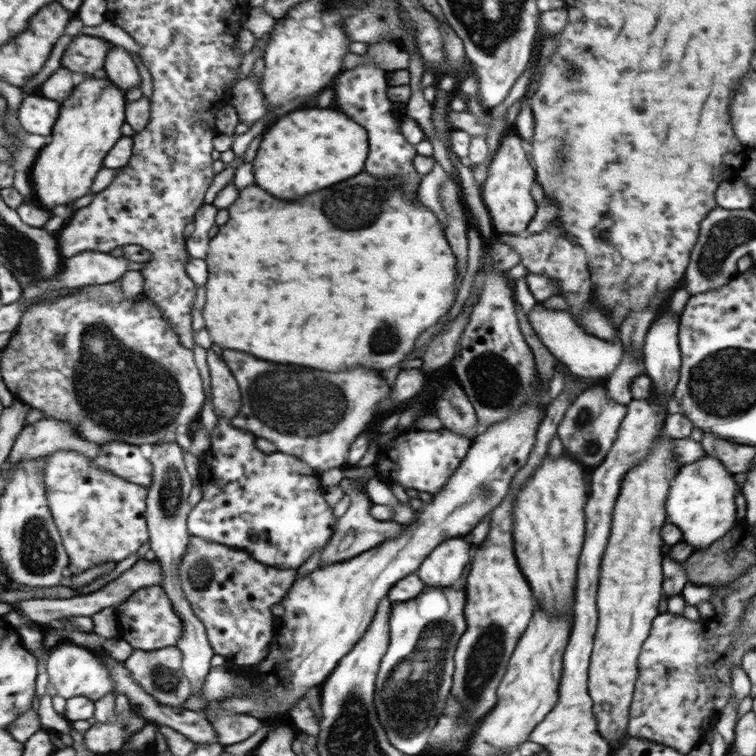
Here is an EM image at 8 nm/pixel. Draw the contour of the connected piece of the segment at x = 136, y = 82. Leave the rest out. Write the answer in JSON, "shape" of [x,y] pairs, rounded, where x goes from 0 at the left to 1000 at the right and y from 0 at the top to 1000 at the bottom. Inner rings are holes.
{"shape":[[[146,54],[146,57],[149,61],[140,79],[138,98],[168,120],[185,114],[185,98],[173,71],[153,61],[153,56]]]}

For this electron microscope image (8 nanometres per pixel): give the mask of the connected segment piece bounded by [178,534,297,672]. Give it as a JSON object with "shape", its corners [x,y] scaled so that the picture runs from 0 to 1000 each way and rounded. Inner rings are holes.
{"shape":[[[254,706],[246,733],[235,749],[238,774],[243,779],[243,790],[251,795],[257,813],[270,824],[282,865],[296,868],[303,876],[321,880],[328,885],[352,872],[357,864],[361,843],[360,810],[357,804],[376,791],[380,780],[392,766],[393,753],[369,753],[356,750],[336,741],[325,729],[310,728],[302,721],[271,717]]]}

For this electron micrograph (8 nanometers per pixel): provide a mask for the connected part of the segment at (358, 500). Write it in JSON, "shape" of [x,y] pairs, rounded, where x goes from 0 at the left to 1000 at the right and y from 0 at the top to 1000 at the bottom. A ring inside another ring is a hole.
{"shape":[[[452,635],[448,639],[455,647],[455,653],[463,656],[463,669],[460,675],[446,689],[439,713],[435,714],[434,722],[426,728],[426,746],[423,749],[442,745],[456,745],[491,725],[499,724],[500,720],[511,718],[532,708],[533,696],[529,692],[521,693],[520,689],[503,689],[492,681],[493,665],[485,653],[481,642],[475,642],[468,635]]]}

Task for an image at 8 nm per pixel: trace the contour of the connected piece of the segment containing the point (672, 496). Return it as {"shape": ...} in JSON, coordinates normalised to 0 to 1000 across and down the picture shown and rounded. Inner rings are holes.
{"shape":[[[931,601],[927,608],[899,619],[889,638],[881,673],[886,680],[886,690],[902,706],[901,714],[923,729],[956,713],[971,696],[974,685],[971,653],[974,640],[968,635],[968,626],[947,604]]]}

